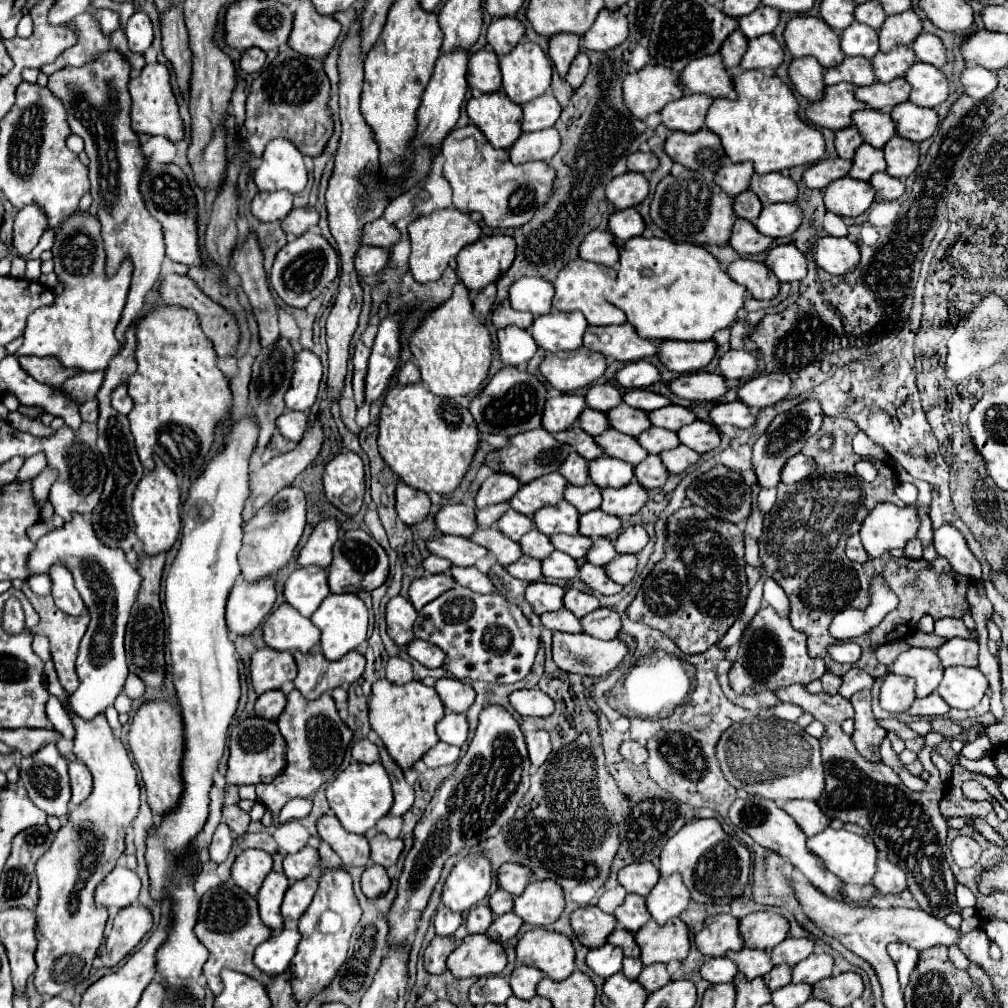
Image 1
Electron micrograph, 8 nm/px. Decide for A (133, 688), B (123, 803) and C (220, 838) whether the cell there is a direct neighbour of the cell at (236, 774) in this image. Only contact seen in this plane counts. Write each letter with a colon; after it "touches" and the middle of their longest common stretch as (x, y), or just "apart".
A: apart
B: apart
C: apart

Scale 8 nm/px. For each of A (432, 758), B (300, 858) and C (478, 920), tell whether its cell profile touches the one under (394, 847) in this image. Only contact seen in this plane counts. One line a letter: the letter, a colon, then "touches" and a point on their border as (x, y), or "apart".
A: apart
B: apart
C: apart

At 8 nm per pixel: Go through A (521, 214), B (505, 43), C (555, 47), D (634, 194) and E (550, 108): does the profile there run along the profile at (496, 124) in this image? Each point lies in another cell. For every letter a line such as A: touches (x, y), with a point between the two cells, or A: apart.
A: touches (486, 138)
B: apart
C: apart
D: apart
E: touches (521, 119)

